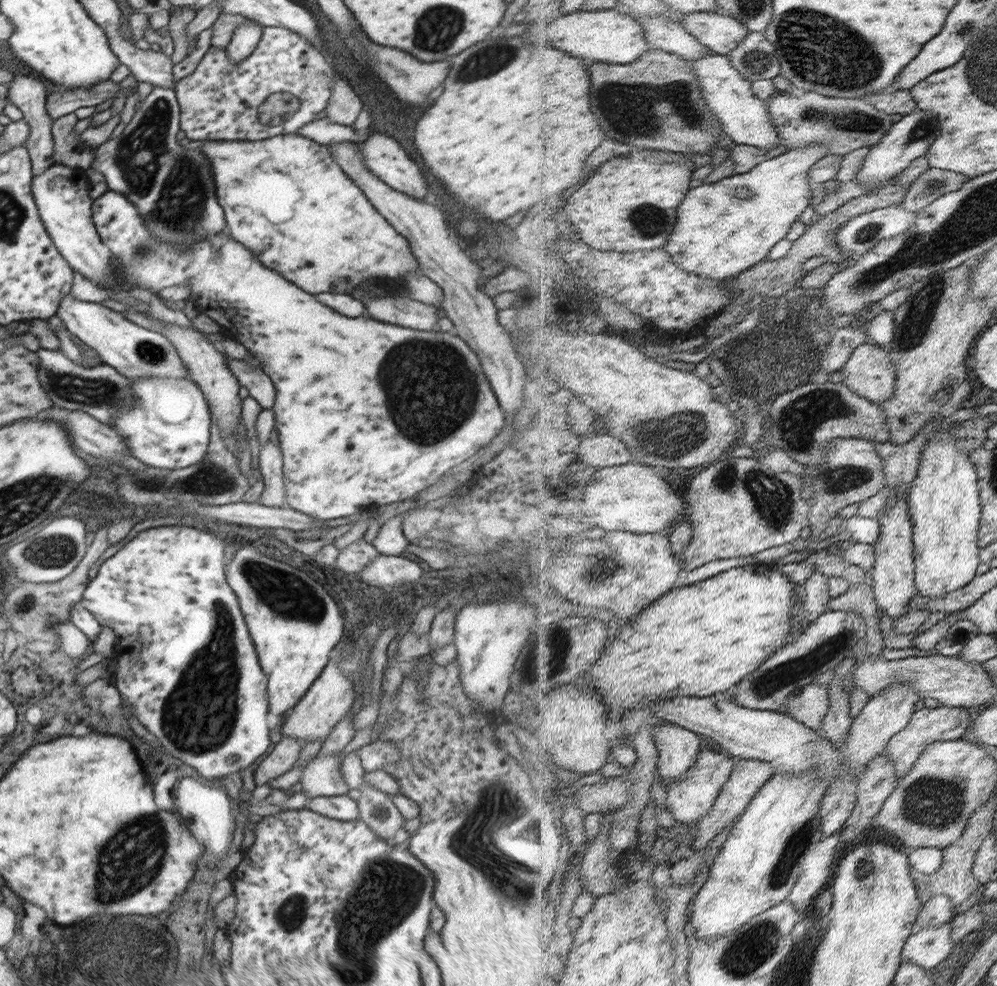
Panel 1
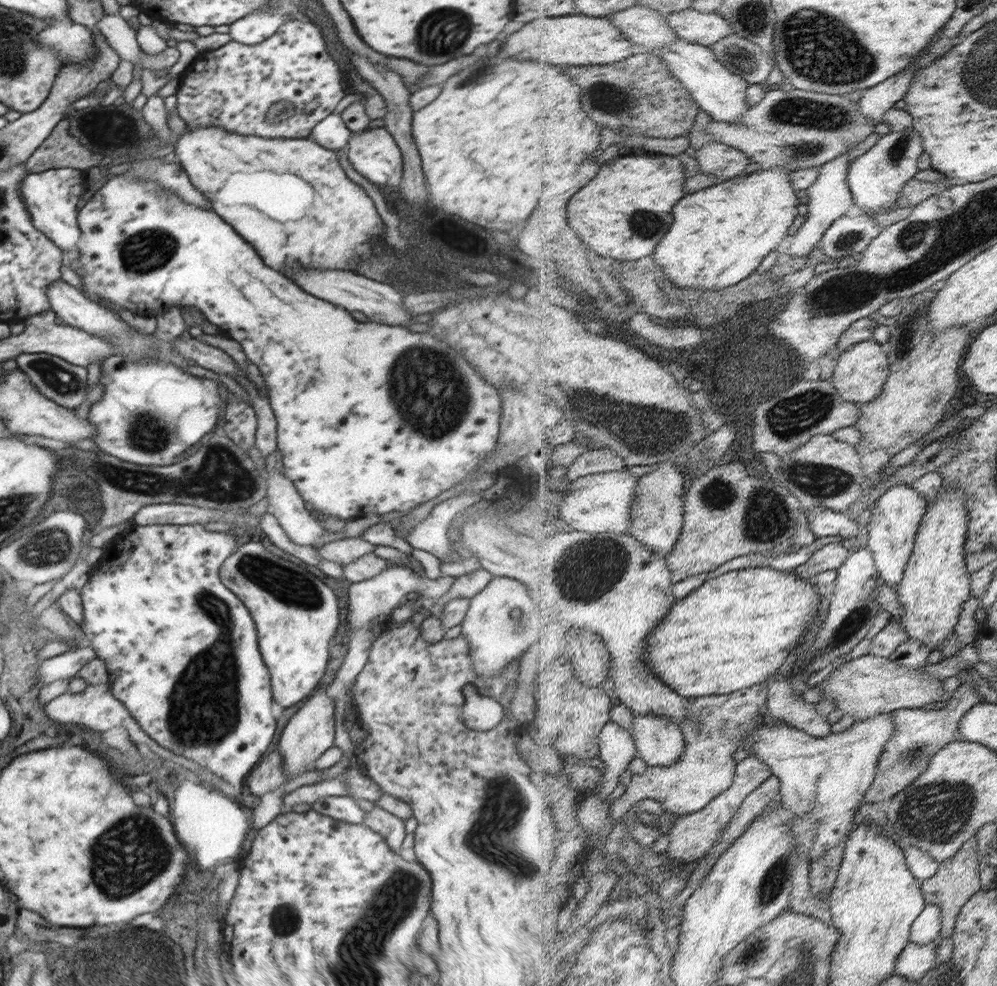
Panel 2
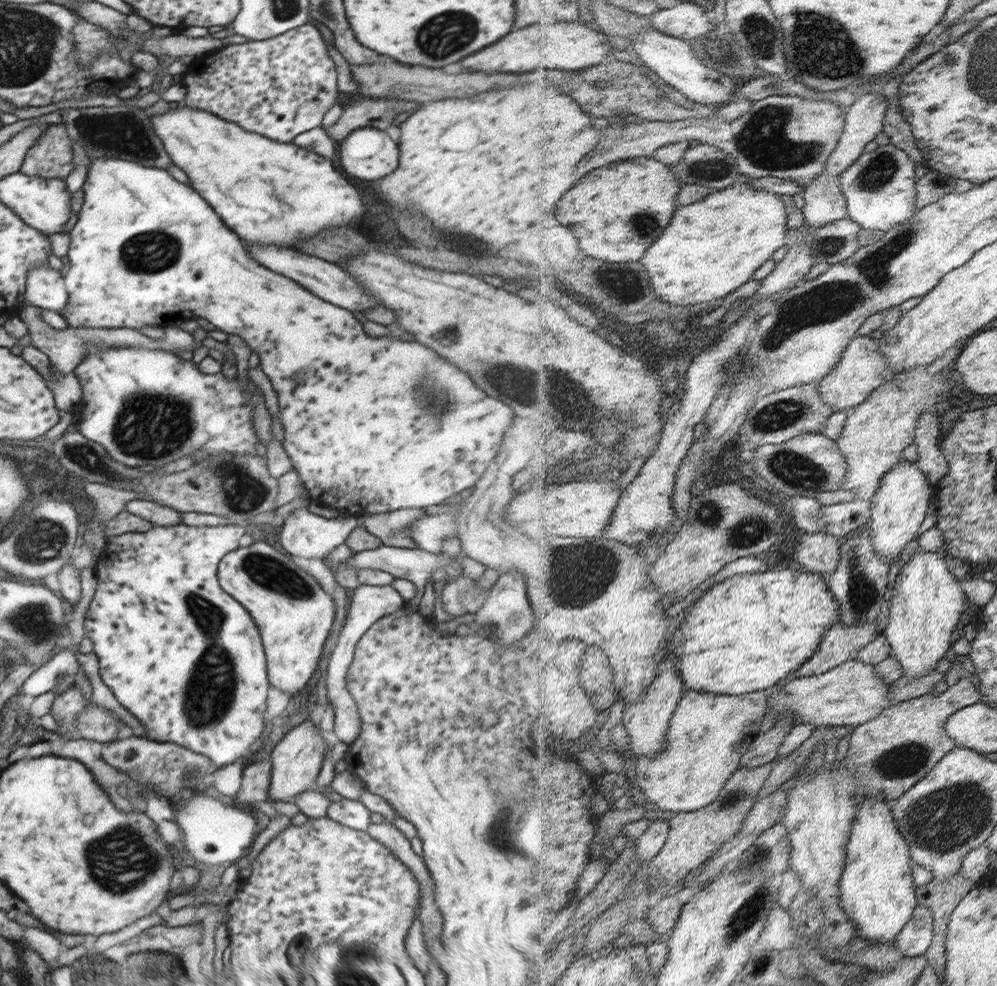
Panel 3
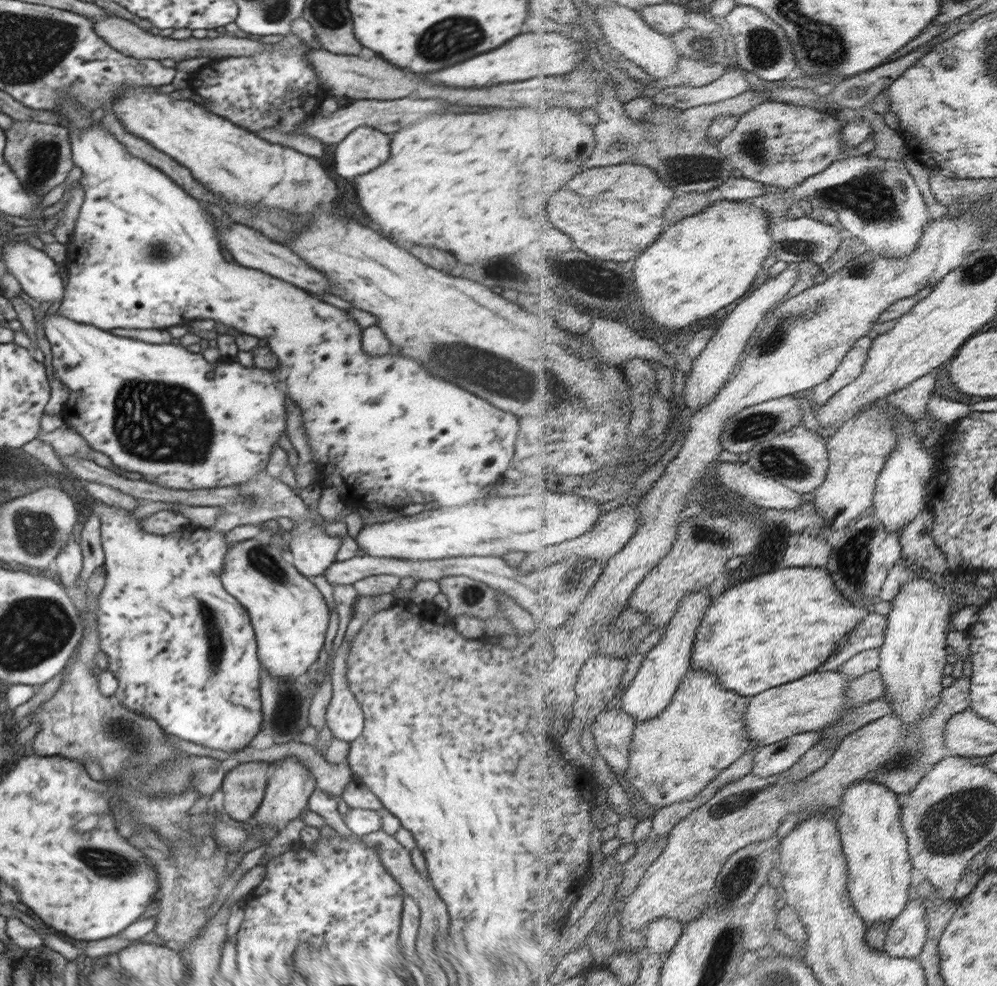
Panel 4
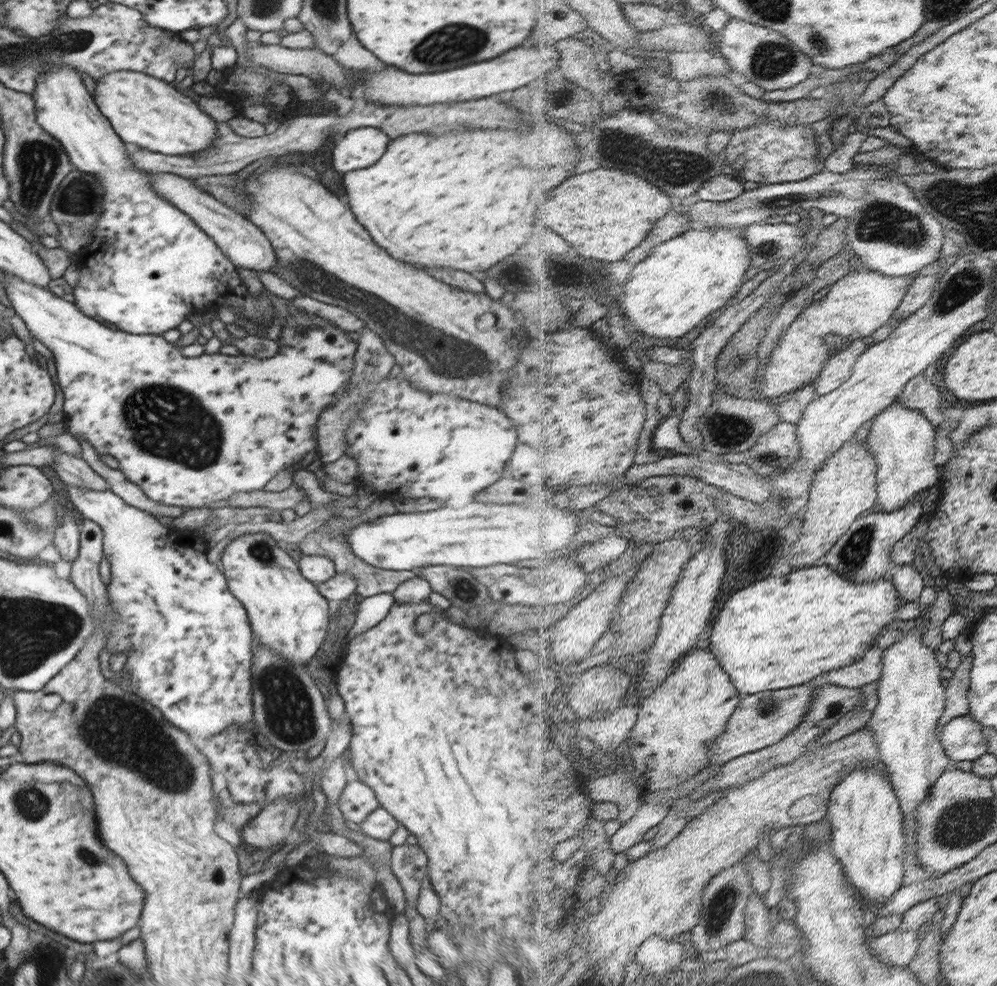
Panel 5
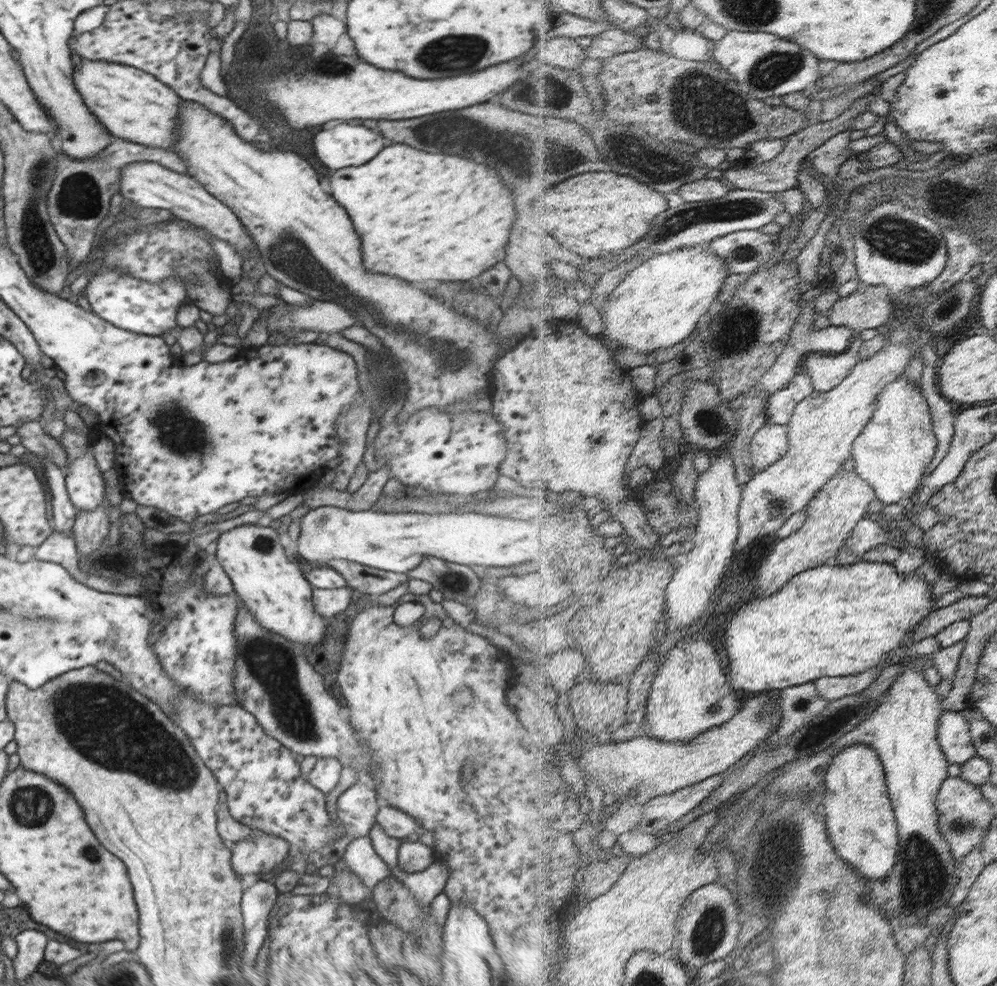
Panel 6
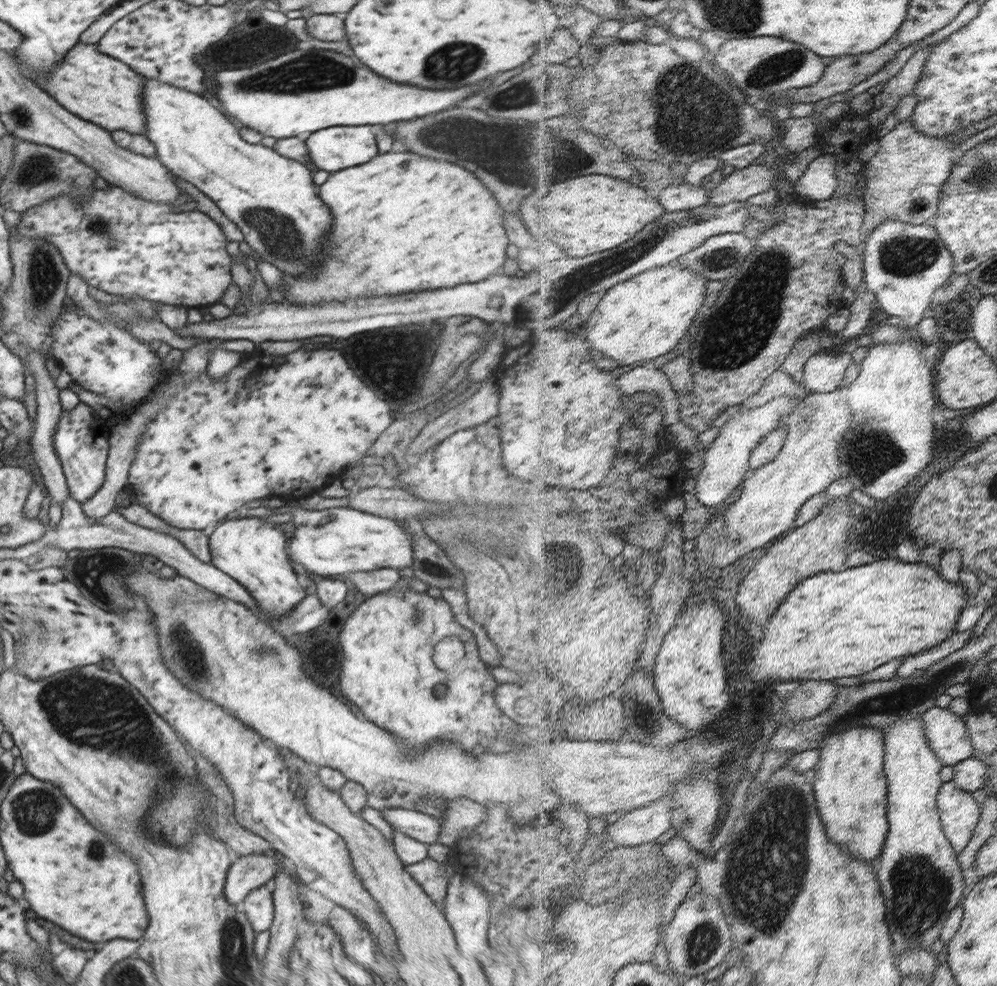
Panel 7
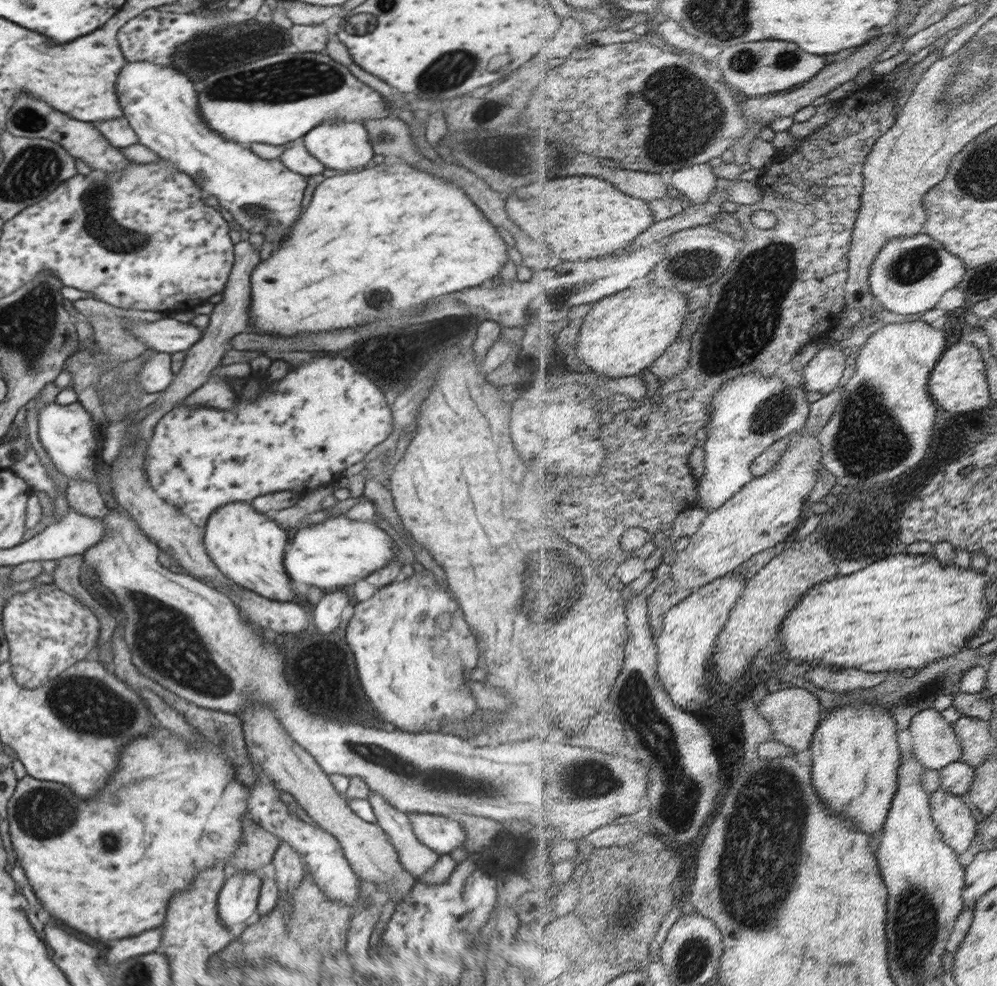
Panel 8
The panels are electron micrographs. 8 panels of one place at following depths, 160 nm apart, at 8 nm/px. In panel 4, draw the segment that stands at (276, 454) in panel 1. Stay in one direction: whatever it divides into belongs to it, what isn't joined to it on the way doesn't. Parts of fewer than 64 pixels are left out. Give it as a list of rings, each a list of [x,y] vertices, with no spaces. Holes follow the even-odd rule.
[[[317,526],[310,530],[300,530],[299,534],[293,534],[287,549],[292,552],[294,561],[292,564],[296,564],[296,569],[300,572],[308,572],[308,574],[315,574],[316,576],[324,575],[329,566],[336,561],[336,554],[340,550],[342,543],[342,537],[337,532],[320,530]]]

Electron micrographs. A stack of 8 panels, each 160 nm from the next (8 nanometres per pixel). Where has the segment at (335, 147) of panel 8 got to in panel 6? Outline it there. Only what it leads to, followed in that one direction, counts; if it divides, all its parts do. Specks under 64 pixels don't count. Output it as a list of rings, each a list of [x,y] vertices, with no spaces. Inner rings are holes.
[[[334,124],[314,136],[316,156],[334,170],[366,164],[387,144],[378,130],[363,125]]]

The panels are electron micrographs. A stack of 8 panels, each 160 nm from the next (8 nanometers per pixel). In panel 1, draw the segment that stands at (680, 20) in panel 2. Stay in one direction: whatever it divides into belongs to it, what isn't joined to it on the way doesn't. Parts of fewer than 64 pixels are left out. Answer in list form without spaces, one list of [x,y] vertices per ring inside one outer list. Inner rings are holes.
[[[716,11],[687,16],[684,24],[707,48],[721,55],[730,56],[751,33],[746,23],[738,21],[733,15],[722,16]]]

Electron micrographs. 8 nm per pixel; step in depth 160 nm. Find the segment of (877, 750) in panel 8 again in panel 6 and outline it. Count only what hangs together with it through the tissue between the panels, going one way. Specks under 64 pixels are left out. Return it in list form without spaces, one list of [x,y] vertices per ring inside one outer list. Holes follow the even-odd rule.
[[[855,744],[843,750],[832,761],[827,774],[827,789],[822,802],[827,811],[827,827],[837,851],[852,864],[867,880],[871,878],[887,880],[895,871],[900,854],[900,827],[893,803],[887,769],[880,753],[869,744]]]

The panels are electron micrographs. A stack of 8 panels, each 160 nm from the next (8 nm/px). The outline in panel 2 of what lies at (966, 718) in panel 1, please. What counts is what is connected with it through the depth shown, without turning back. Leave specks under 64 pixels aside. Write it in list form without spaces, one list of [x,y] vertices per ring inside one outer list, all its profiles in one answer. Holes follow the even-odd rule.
[[[964,683],[958,689],[956,696],[951,698],[941,709],[926,710],[924,707],[920,707],[896,711],[894,713],[896,732],[888,741],[884,754],[881,756],[878,774],[871,790],[867,792],[866,802],[878,806],[884,800],[893,800],[931,767],[933,757],[943,748],[955,741],[964,740],[960,726],[962,726],[967,712],[981,703],[978,693],[974,683]]]

